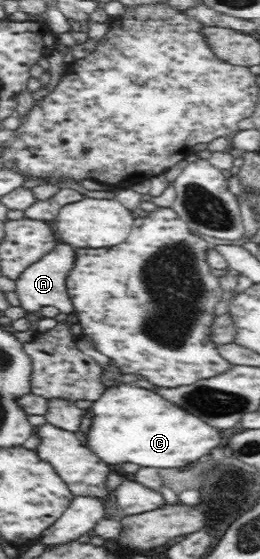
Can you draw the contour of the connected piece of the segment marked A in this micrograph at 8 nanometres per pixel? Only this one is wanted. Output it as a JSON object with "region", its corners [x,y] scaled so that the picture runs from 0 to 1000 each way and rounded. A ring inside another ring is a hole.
{"region":[[[223,433],[162,463],[96,479],[62,501],[62,526],[85,544],[81,549],[112,560],[196,546],[223,551],[242,562],[273,562],[281,544],[262,526],[254,497],[285,472],[288,444],[262,435]]]}

